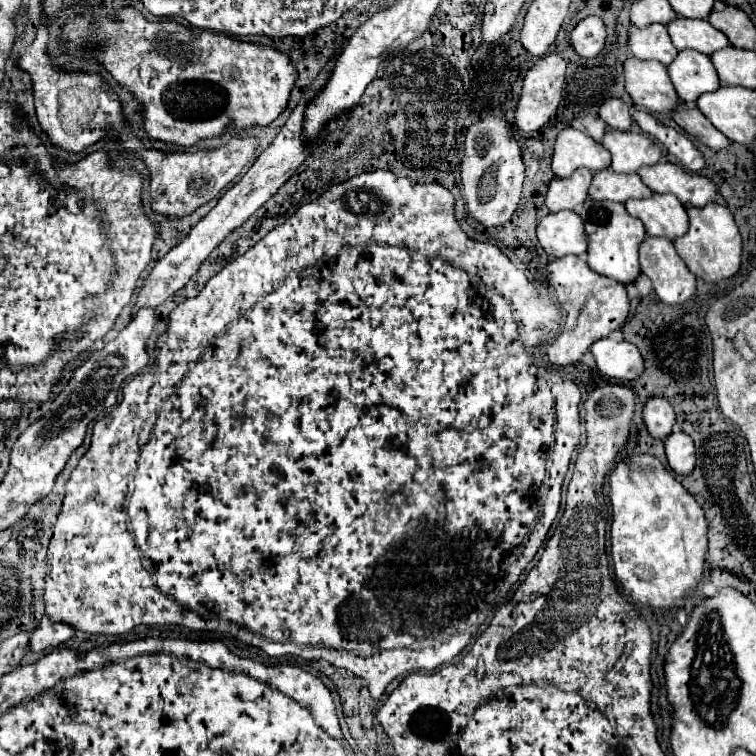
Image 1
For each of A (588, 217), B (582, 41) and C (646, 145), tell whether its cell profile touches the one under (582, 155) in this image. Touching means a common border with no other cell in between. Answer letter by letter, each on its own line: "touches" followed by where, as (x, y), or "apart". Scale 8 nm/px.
A: apart
B: apart
C: touches (608, 152)

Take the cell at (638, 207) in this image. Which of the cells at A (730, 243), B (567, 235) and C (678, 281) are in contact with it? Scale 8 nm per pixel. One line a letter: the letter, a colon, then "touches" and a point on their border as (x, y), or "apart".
A: touches (688, 222)
B: apart
C: touches (660, 237)

